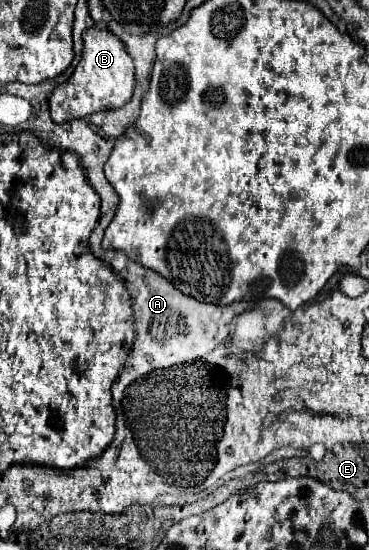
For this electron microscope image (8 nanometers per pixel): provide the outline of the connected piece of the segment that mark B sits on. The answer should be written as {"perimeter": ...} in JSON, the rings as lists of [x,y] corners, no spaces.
{"perimeter":[[[91,27],[83,33],[83,41],[85,41],[83,57],[75,67],[73,75],[69,77],[67,83],[57,85],[53,95],[49,97],[51,119],[55,123],[65,123],[71,119],[93,115],[97,111],[119,109],[133,95],[133,87],[135,87],[133,59],[125,51],[125,45],[119,41],[119,37],[107,29]]]}

